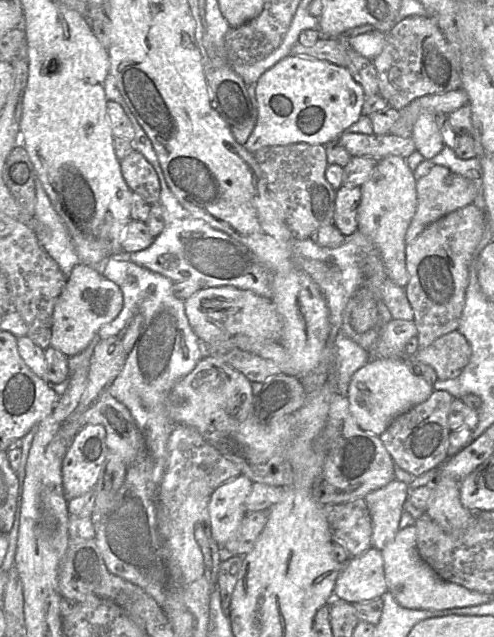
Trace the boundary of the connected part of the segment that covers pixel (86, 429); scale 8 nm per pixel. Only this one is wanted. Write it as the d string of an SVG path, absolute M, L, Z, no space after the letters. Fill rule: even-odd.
M87 424L77 432L62 463L62 484L68 500L95 487L108 452L102 425Z

